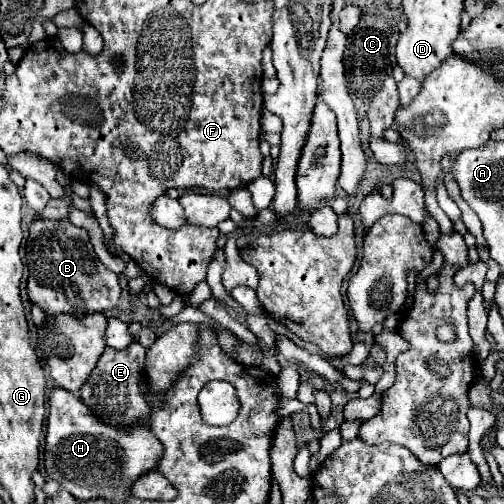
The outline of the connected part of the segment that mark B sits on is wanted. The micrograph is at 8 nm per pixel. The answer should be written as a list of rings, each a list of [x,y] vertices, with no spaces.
[[[36,219],[30,225],[26,245],[26,261],[30,269],[28,299],[46,315],[74,315],[78,319],[90,313],[110,311],[120,297],[118,275],[110,271],[94,253],[86,229],[50,219]]]

